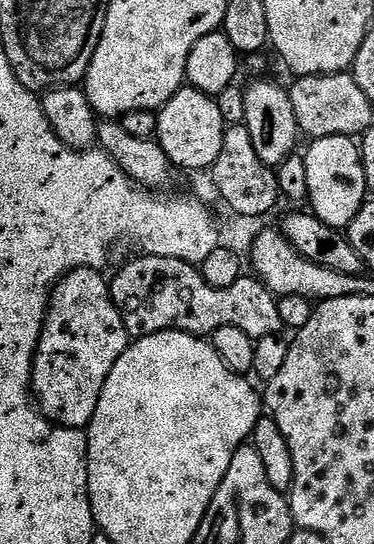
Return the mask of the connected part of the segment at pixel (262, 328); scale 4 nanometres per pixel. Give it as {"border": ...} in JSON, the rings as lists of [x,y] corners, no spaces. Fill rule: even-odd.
{"border":[[[151,254],[137,257],[115,278],[109,279],[110,298],[116,304],[131,339],[161,330],[209,336],[216,332],[216,328],[225,326],[240,328],[240,332],[248,332],[248,336],[255,340],[283,333],[278,298],[257,277],[243,276],[229,288],[212,288],[197,265]]]}

